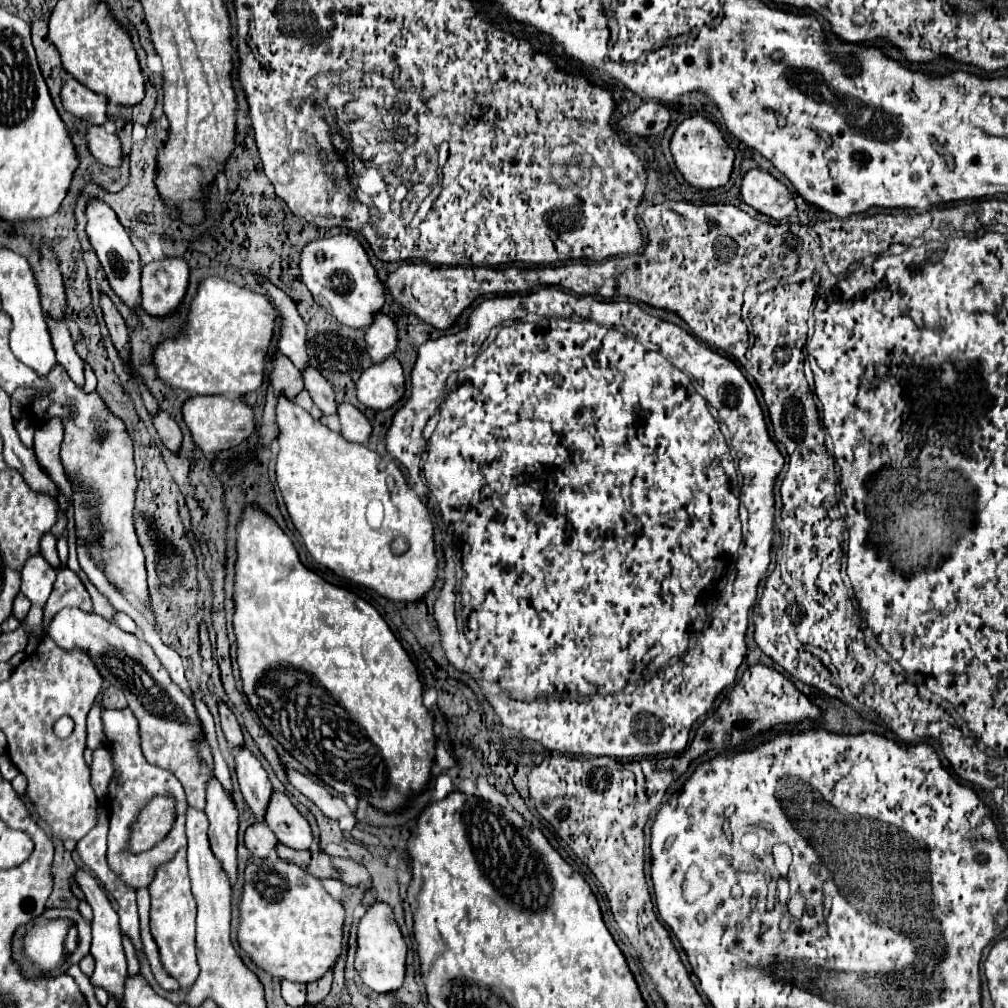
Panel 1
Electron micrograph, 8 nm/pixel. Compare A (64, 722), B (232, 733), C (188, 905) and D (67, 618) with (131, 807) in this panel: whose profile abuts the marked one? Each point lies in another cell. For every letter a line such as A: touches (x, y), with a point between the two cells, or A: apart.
A: apart
B: apart
C: touches (164, 863)
D: touches (151, 763)

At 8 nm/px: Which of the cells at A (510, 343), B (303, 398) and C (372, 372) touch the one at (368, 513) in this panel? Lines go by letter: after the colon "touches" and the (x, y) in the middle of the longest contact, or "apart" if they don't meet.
A: touches (397, 463)
B: touches (306, 411)
C: apart

